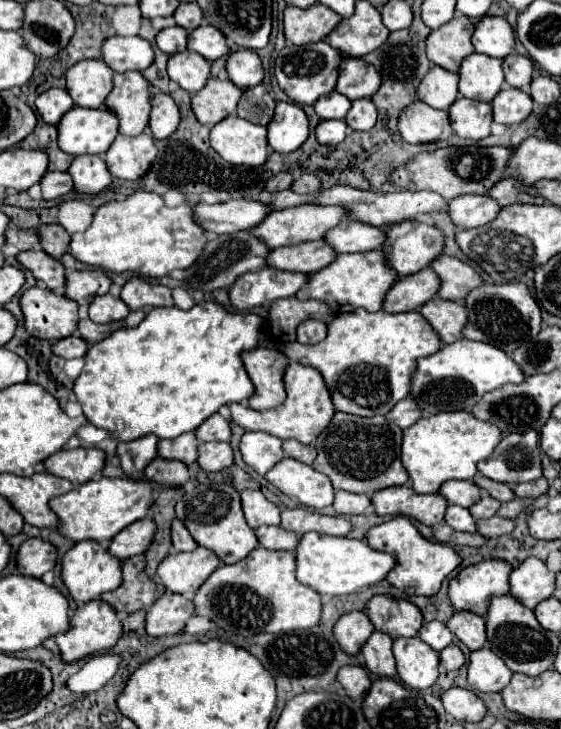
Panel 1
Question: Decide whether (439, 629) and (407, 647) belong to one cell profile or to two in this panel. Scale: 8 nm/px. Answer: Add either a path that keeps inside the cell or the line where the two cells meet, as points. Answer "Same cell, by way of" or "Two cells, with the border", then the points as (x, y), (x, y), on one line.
Two cells, with the border (418, 635), (419, 638), (423, 640), (423, 642), (426, 642), (427, 644), (429, 644), (429, 646), (432, 646), (439, 653)

